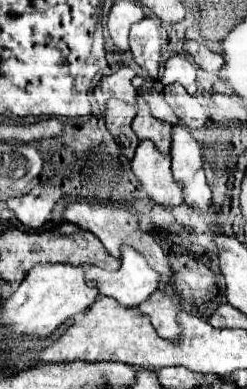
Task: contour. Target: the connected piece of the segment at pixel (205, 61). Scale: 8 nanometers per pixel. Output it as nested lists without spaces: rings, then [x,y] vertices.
[[[209,49],[201,51],[201,57],[197,57],[199,65],[207,71],[217,71],[221,65],[223,65],[223,55],[221,53],[213,53]]]

